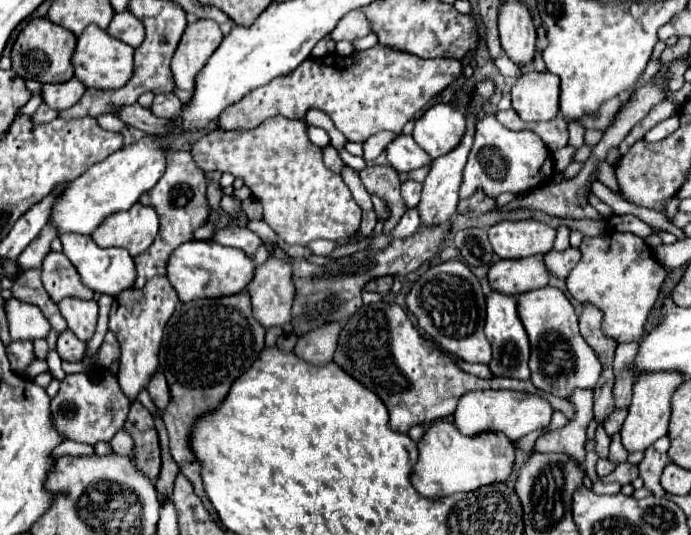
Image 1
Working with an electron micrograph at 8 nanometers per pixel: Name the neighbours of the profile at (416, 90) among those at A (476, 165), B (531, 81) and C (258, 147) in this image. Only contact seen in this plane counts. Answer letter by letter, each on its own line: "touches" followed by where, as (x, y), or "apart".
A: apart
B: apart
C: touches (260, 123)

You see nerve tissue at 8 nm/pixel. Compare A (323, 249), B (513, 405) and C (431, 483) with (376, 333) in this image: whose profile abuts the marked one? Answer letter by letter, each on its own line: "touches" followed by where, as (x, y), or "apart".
A: apart
B: touches (461, 397)
C: touches (437, 420)

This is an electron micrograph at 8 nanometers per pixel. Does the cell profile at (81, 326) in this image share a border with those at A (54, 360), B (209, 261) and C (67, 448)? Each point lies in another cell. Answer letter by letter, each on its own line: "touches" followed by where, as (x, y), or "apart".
A: apart
B: apart
C: apart

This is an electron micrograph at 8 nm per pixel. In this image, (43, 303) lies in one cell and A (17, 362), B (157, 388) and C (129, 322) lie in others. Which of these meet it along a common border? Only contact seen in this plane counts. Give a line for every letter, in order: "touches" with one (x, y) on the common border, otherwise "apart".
A: apart
B: apart
C: apart

